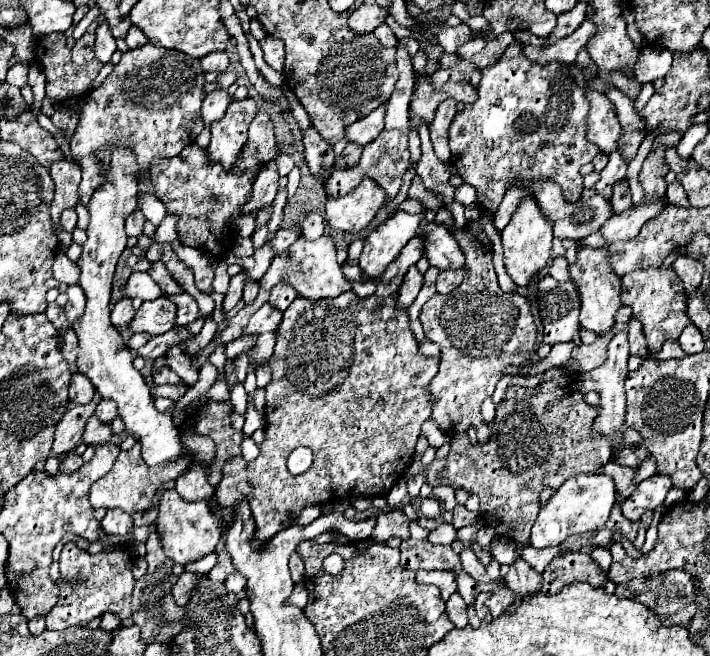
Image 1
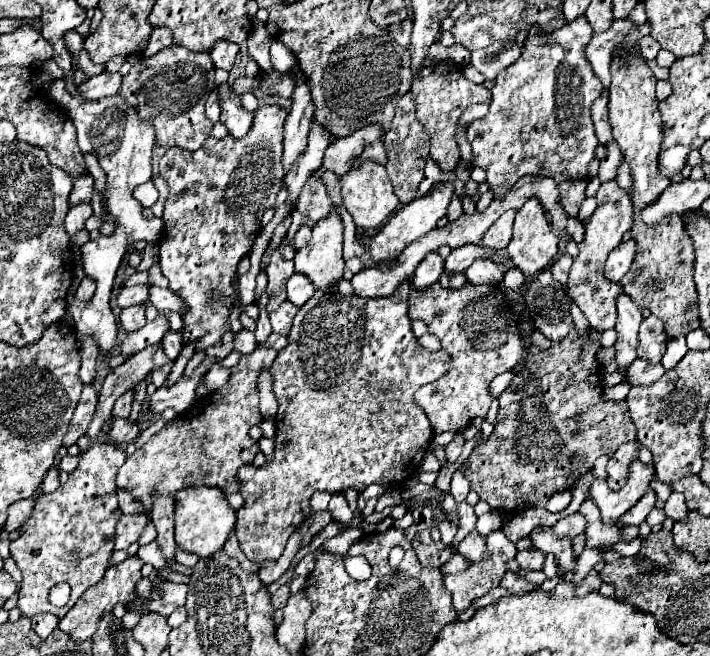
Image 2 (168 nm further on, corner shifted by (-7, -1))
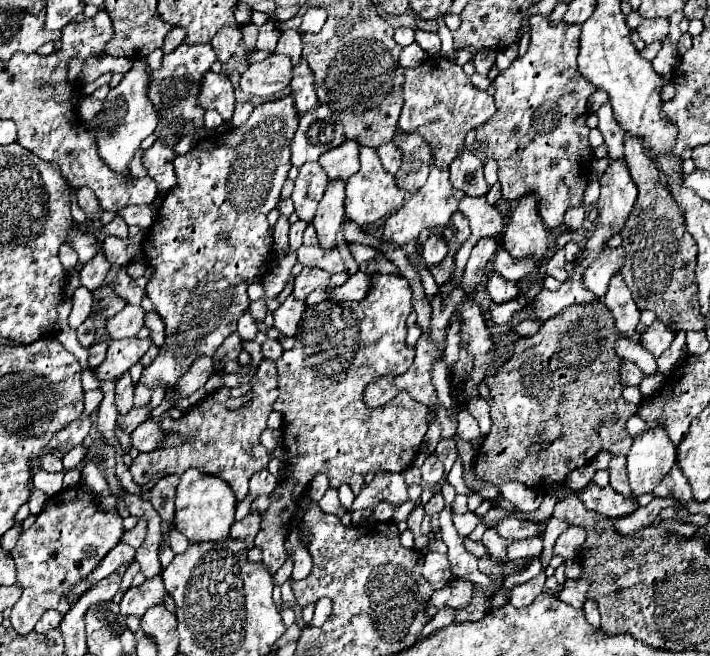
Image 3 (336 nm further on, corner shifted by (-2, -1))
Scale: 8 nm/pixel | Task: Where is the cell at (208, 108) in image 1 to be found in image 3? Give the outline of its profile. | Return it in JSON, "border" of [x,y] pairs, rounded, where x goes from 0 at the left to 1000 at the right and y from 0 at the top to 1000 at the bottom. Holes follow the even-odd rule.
{"border":[[[383,84],[366,96],[355,96],[338,117],[338,139],[355,148],[389,148],[411,123],[408,87]]]}

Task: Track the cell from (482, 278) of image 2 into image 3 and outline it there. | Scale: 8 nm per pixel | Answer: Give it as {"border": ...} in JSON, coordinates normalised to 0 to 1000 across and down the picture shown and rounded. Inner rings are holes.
{"border":[[[693,413],[693,416],[687,416],[685,447],[693,453],[696,462],[707,462],[707,459],[718,459],[718,456],[730,453],[732,441],[730,441],[727,431],[718,431],[707,419],[701,419],[699,413]]]}

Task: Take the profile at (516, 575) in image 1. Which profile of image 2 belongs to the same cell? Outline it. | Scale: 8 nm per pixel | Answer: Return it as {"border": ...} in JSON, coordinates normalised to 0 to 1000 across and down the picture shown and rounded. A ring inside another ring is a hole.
{"border":[[[739,837],[739,840],[731,840],[725,852],[731,855],[737,870],[759,870],[765,864],[768,843],[762,843],[756,837]]]}

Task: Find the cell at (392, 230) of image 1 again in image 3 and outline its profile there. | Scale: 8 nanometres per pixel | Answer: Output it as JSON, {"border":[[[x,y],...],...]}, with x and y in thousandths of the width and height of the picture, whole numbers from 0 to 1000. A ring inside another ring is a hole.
{"border":[[[606,255],[606,270],[603,270],[600,282],[592,285],[558,325],[552,325],[544,334],[538,367],[552,370],[552,373],[572,373],[572,370],[586,367],[594,349],[608,349],[608,346],[625,346],[625,343],[631,343],[634,328],[645,319],[645,309],[648,309],[651,300],[654,300],[654,294],[637,285],[631,258]]]}

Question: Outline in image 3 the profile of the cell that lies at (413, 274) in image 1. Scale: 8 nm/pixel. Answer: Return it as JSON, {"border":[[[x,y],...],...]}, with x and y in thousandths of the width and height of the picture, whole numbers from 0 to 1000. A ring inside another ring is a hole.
{"border":[[[608,355],[608,358],[600,364],[600,370],[597,370],[594,395],[597,395],[600,407],[611,407],[611,404],[617,404],[617,401],[628,392],[628,386],[631,386],[628,367],[625,367],[620,358]]]}

